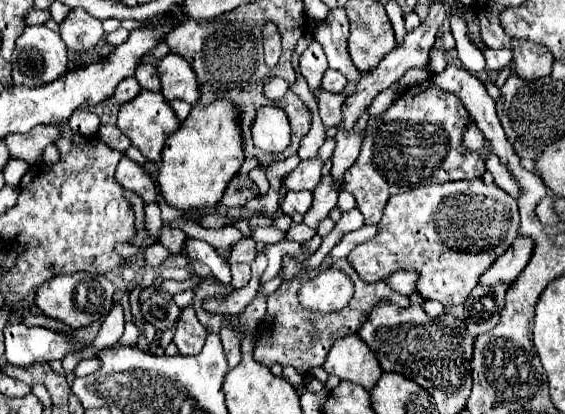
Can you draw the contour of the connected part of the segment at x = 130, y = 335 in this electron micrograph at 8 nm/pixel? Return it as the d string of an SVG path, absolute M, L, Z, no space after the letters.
M127 322L125 324L125 332L123 332L119 344L123 344L123 346L135 346L137 344L137 338L139 338L139 328L135 324L129 324Z

